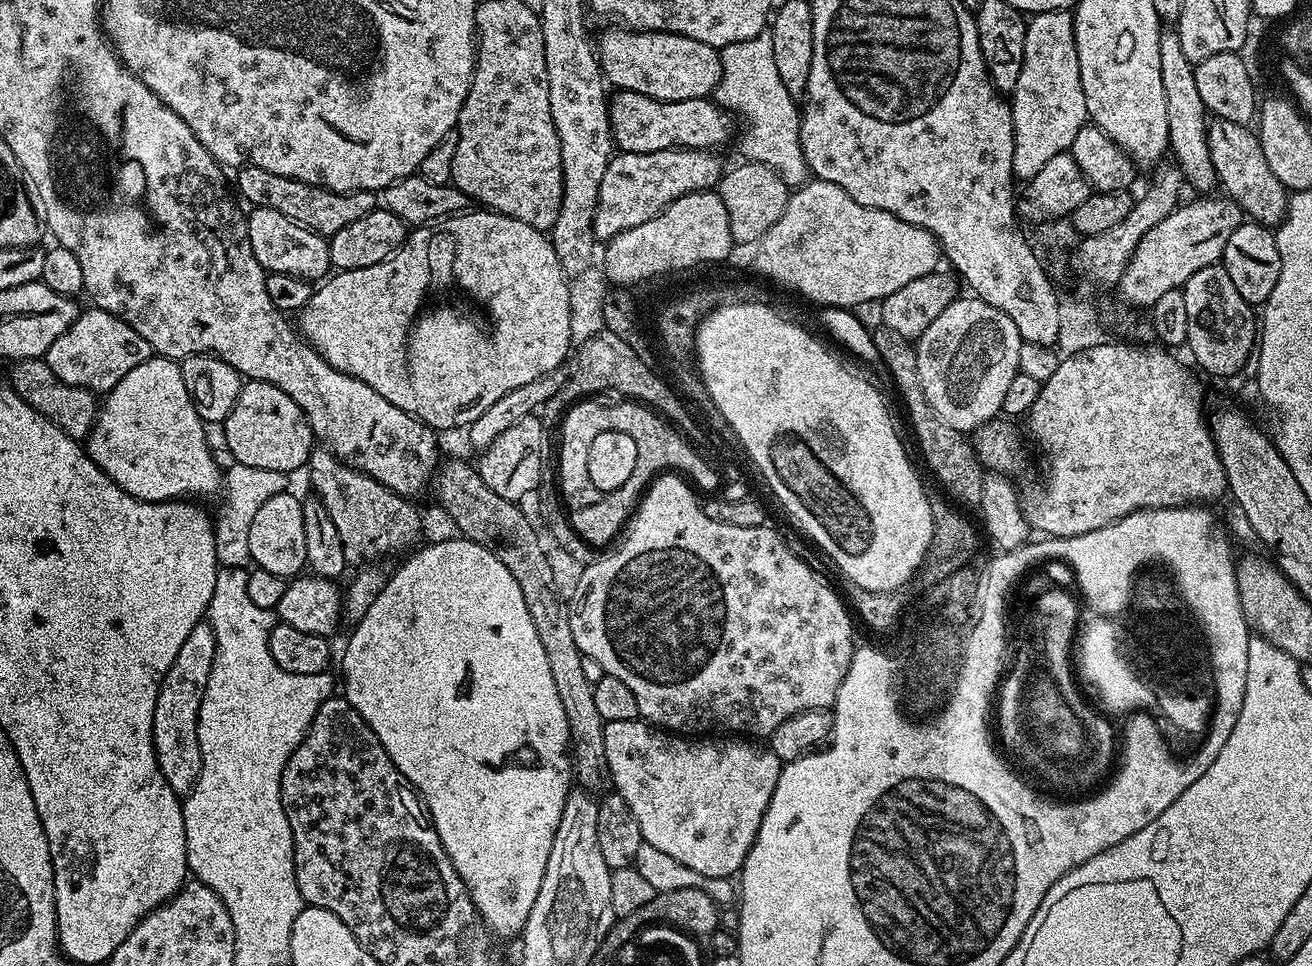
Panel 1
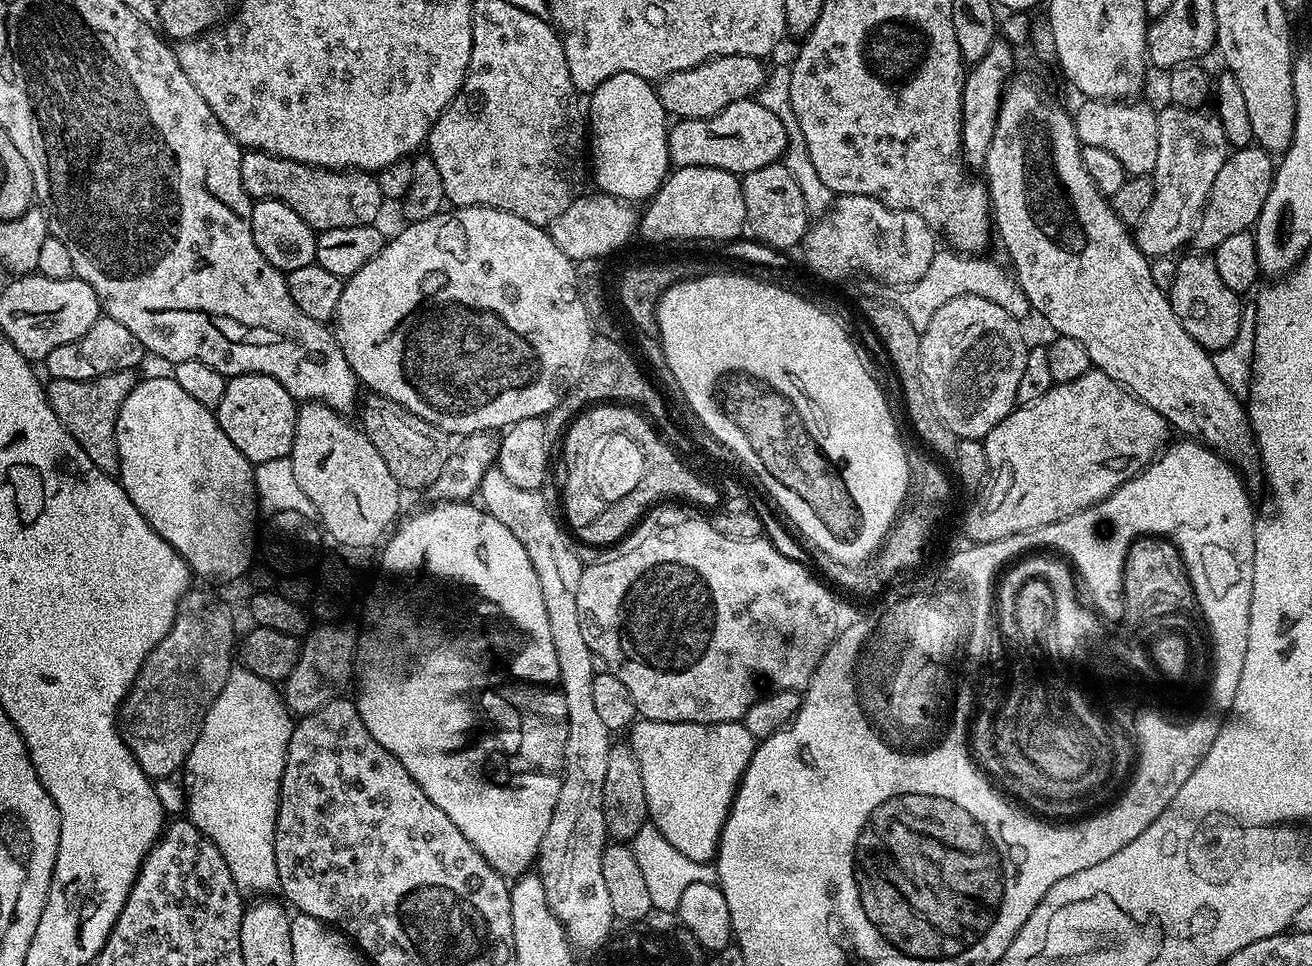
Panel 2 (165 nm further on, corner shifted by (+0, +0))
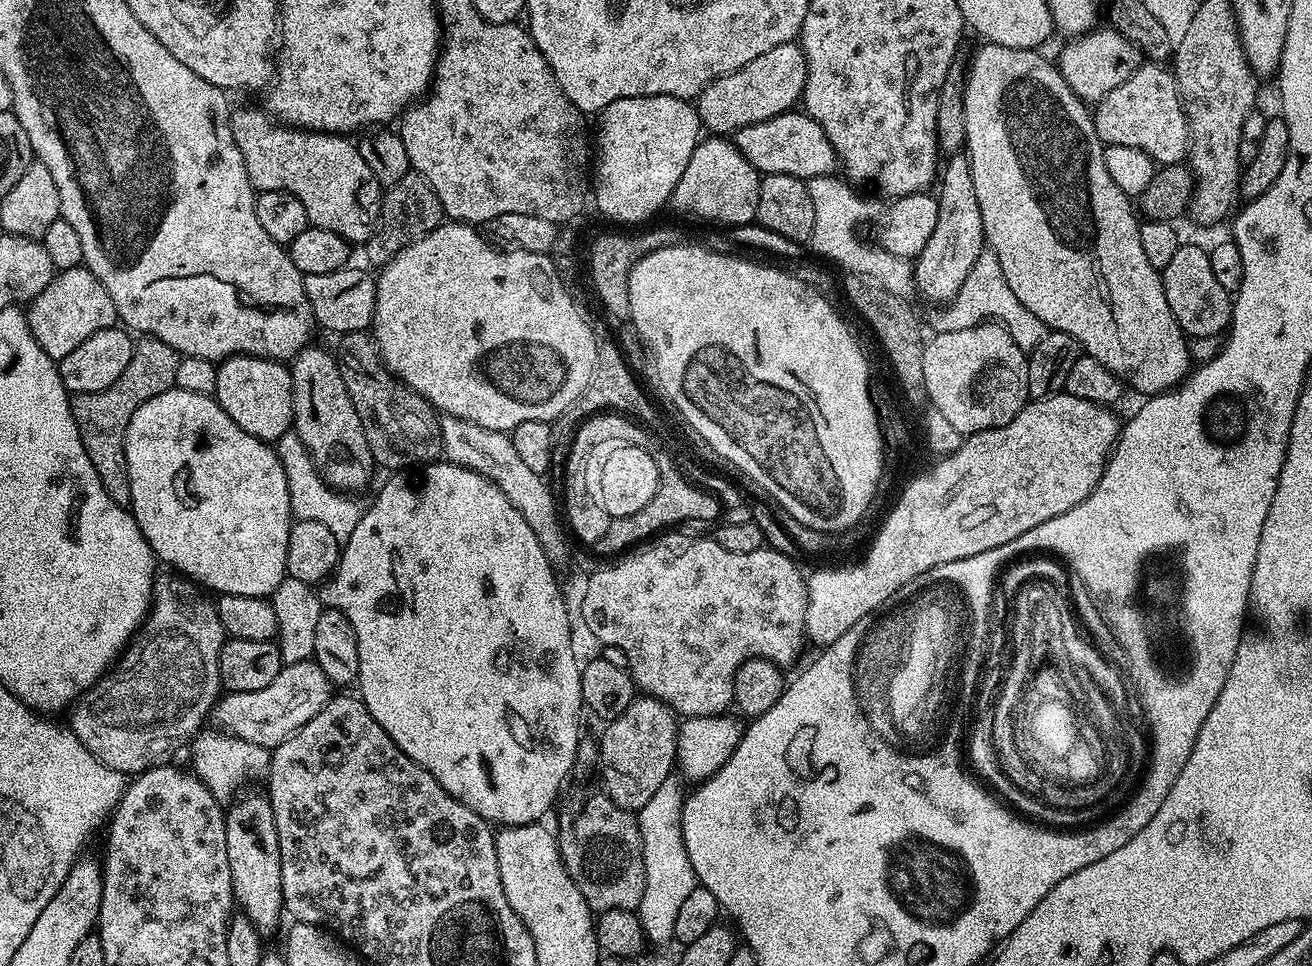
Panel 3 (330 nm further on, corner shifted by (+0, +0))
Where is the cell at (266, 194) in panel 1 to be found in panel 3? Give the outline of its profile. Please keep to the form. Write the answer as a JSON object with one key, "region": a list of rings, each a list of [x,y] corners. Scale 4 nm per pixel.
{"region":[[[238,107],[232,113],[232,133],[238,154],[242,154],[248,180],[257,193],[282,190],[294,194],[294,198],[298,198],[298,202],[306,206],[311,227],[330,230],[330,234],[338,234],[352,246],[368,243],[368,239],[376,231],[376,219],[380,216],[382,185],[378,178],[374,178],[370,166],[366,166],[366,158],[362,158],[359,147],[353,141],[351,144],[347,135],[293,128],[281,124],[267,111]]]}

